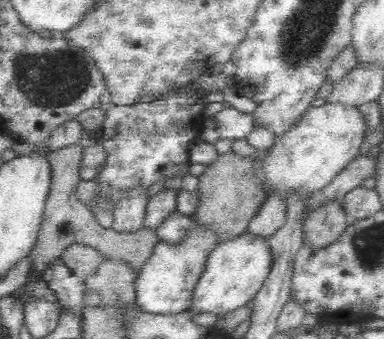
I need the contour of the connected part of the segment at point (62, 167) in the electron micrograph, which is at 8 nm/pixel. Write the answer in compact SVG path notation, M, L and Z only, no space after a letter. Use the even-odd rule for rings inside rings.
M80 143L63 146L58 151L52 151L50 166L52 166L52 185L46 198L45 211L42 224L30 256L34 258L36 270L42 273L43 267L54 258L60 258L67 245L81 243L98 250L101 256L109 258L124 258L134 266L137 271L142 267L152 248L157 244L158 236L156 228L142 226L131 232L119 232L114 228L100 227L89 206L82 203L76 196L78 183L82 181L82 159L84 159L84 147Z

